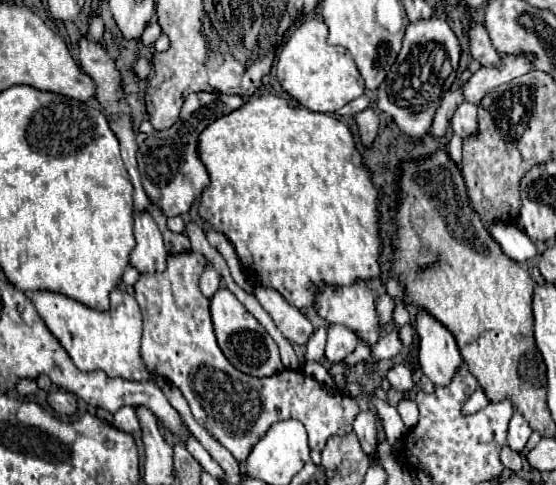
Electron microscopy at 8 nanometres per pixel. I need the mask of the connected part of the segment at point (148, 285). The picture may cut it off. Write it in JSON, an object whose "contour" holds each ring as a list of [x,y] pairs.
{"contour":[[[187,251],[179,255],[167,257],[167,269],[161,273],[143,273],[139,281],[135,283],[135,299],[143,313],[143,341],[141,341],[141,357],[149,371],[165,377],[175,387],[181,389],[183,397],[187,399],[193,417],[197,415],[199,425],[203,425],[223,447],[227,447],[237,461],[245,461],[251,453],[253,445],[267,433],[267,429],[275,421],[285,419],[299,419],[307,433],[309,433],[309,447],[321,451],[331,435],[345,435],[353,429],[353,419],[359,413],[357,403],[337,391],[335,395],[329,395],[321,385],[305,375],[303,371],[281,371],[279,375],[271,377],[249,377],[241,371],[237,371],[223,355],[223,351],[217,345],[213,323],[209,315],[209,299],[199,289],[199,275],[203,273],[207,261],[203,255]]]}

